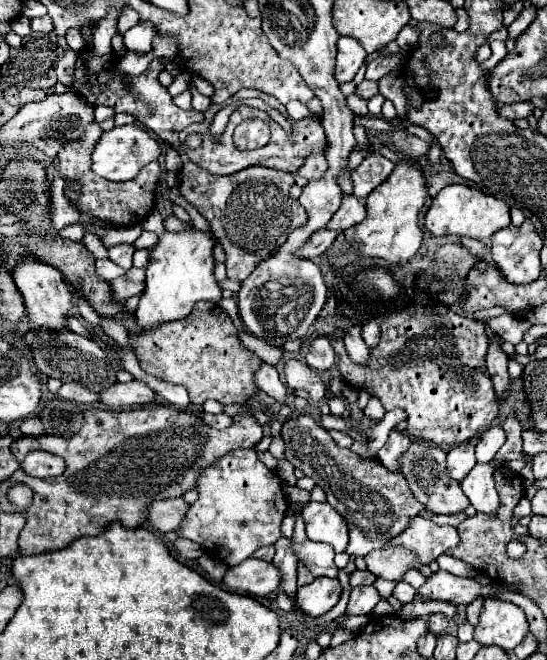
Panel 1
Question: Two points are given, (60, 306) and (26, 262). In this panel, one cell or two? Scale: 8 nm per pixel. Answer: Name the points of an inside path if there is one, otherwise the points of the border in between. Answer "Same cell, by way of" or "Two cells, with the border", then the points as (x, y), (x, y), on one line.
Same cell, by way of (51, 292)

